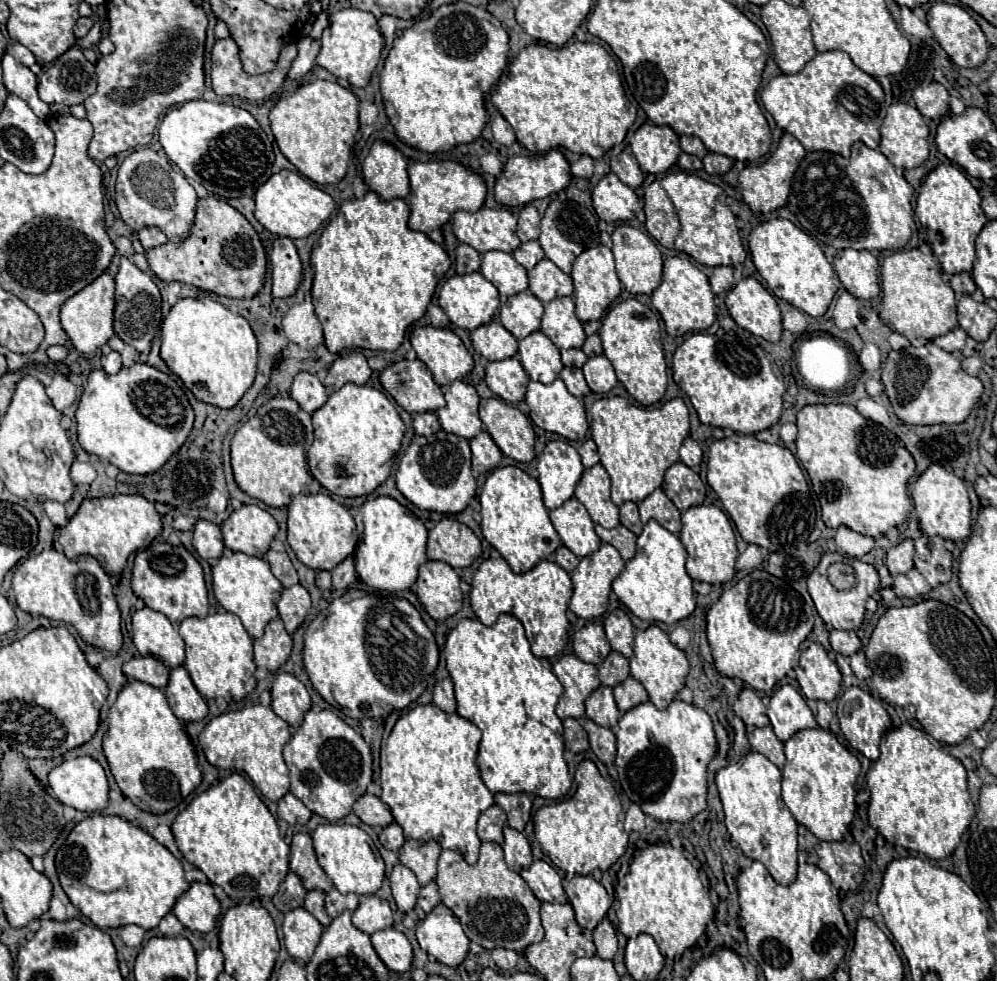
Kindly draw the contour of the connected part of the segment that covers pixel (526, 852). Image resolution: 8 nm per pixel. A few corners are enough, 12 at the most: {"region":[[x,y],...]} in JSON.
{"region":[[505,827],[507,867],[517,873],[533,863],[531,847],[519,831]]}

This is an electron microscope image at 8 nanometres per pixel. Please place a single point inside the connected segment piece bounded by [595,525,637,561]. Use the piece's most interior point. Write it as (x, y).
(621, 538)

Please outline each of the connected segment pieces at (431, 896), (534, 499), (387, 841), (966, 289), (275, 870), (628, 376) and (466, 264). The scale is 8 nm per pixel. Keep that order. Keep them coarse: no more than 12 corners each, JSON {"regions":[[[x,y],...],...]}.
{"regions":[[[431,881],[421,887],[419,907],[431,913],[439,905],[437,883]],[[497,467],[479,503],[483,537],[513,573],[561,547],[541,485]],[[397,823],[379,833],[385,849],[399,851],[405,843],[403,829]],[[969,273],[953,275],[951,285],[957,295],[977,289]],[[239,773],[175,817],[179,851],[231,899],[273,897],[289,845]],[[637,299],[617,303],[599,337],[641,405],[667,389],[661,327]],[[459,243],[455,249],[457,273],[479,271],[481,255]]]}

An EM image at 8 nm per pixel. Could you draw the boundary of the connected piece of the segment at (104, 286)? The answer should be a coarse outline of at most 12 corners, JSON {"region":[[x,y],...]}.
{"region":[[103,271],[61,307],[73,347],[91,357],[113,335],[115,279]]}

